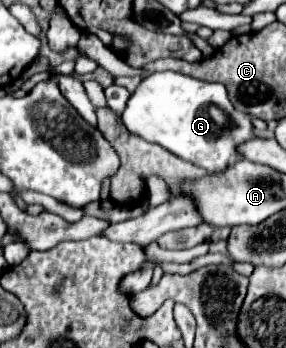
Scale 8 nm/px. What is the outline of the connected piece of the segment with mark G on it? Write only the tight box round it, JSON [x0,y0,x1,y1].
[122,71,256,175]

